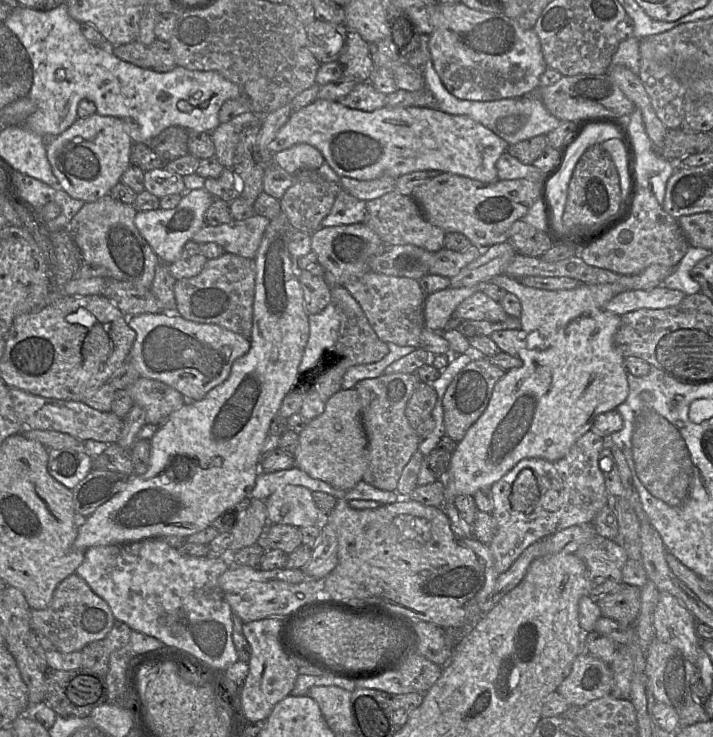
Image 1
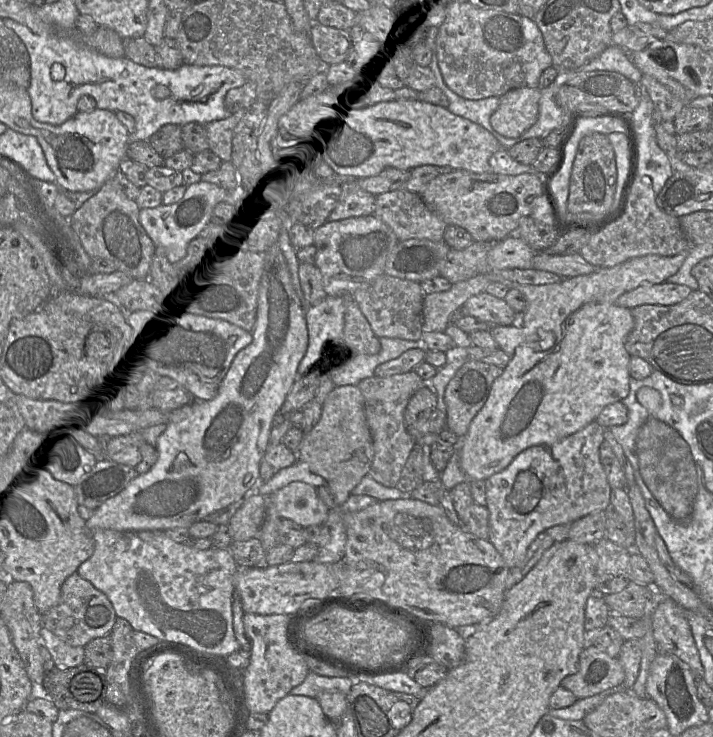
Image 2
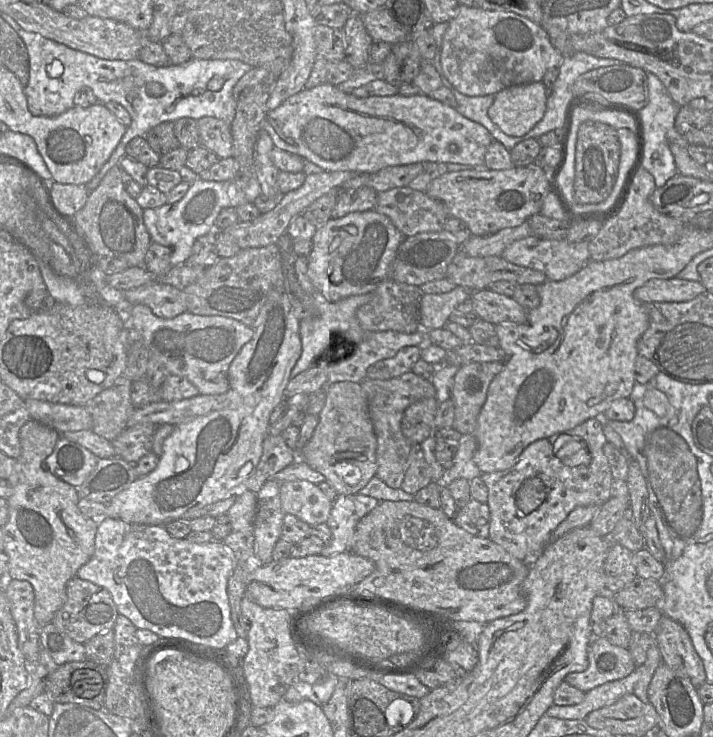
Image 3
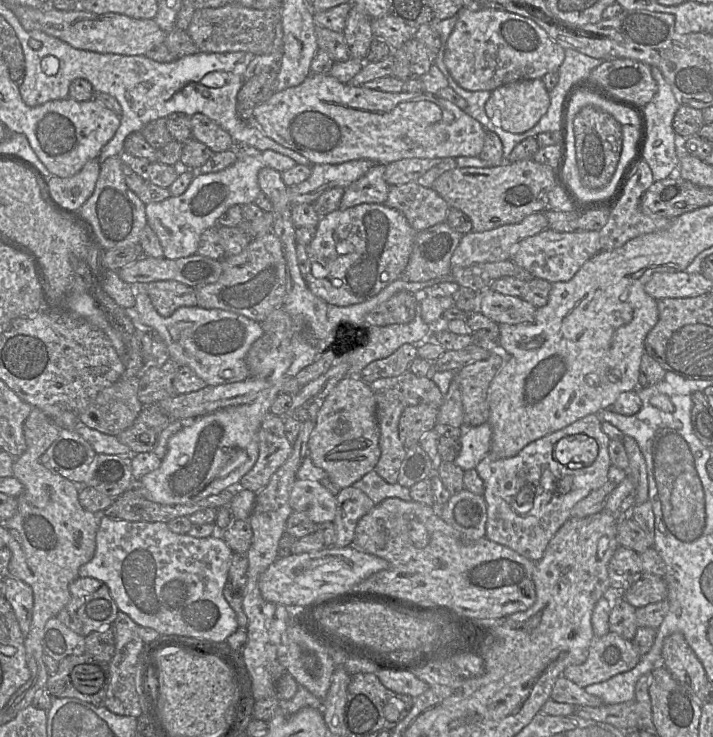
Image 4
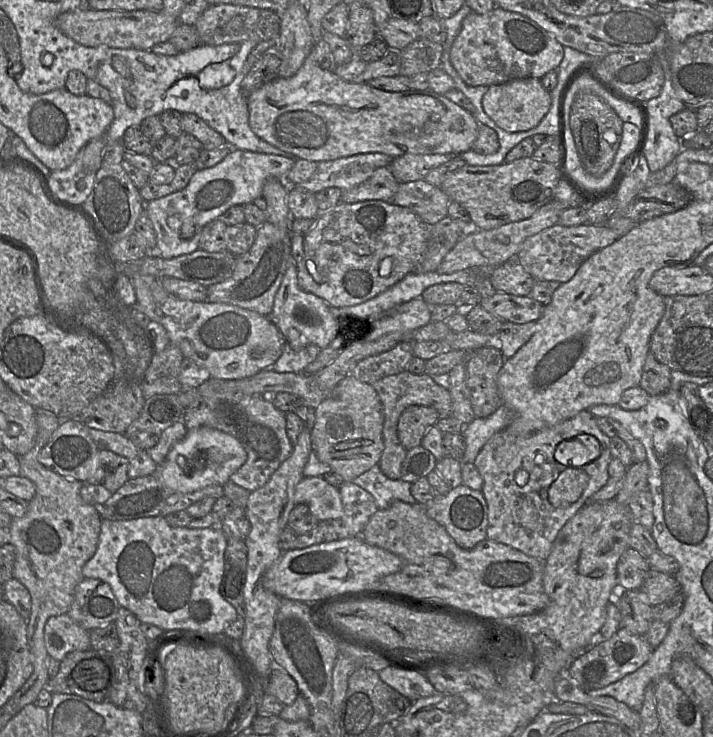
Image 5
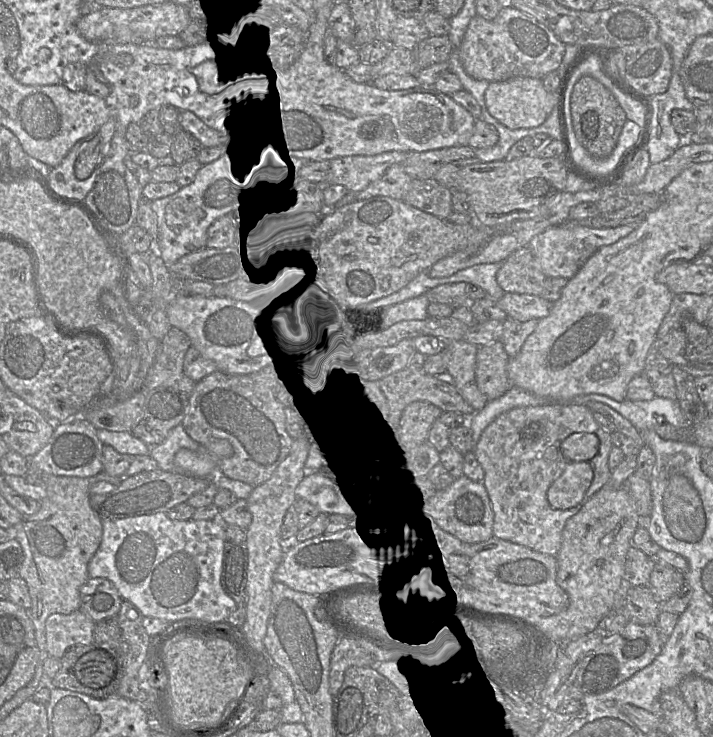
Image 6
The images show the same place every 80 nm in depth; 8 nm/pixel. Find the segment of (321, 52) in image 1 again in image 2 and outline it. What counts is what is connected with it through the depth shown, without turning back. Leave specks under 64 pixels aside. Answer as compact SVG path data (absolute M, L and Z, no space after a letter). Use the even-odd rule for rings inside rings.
M312 22L310 40L324 65L342 63L349 47L349 35L345 30Z

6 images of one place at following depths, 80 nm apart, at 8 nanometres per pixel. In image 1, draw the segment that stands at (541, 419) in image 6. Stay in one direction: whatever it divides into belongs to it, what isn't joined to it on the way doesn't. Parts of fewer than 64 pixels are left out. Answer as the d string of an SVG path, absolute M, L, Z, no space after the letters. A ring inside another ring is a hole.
M589 430L572 445L568 453L562 459L555 462L550 462L541 458L522 459L509 472L507 472L501 479L499 479L489 488L493 497L494 505L491 514L497 521L497 532L491 540L489 548L493 555L495 570L499 575L506 572L525 551L525 549L533 543L538 542L570 526L593 522L598 512L608 504L609 494L606 489L603 473L599 467L599 454L603 447L605 447L606 441L607 439L595 434L592 430Z

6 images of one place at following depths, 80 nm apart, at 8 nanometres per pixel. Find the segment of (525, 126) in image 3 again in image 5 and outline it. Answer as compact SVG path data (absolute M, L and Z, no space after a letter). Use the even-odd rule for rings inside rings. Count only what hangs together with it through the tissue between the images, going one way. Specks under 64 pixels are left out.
M533 77L516 78L502 84L491 85L483 96L482 107L485 113L503 130L507 132L527 131L536 127L550 109L552 103L550 92L547 91L541 80Z

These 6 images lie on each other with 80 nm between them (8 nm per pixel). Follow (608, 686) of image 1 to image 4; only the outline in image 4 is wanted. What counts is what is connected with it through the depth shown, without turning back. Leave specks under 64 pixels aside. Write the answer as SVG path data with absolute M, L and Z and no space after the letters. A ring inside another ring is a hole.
M608 632L594 639L584 663L568 666L563 676L579 687L586 688L630 671L641 657L632 640L615 632Z

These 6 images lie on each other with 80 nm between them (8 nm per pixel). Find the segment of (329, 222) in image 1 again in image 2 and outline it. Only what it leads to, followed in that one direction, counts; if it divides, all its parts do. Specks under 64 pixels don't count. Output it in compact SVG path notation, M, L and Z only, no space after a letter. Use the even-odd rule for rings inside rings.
M356 179L346 180L341 184L339 200L327 221L372 215L375 208L375 197L363 190Z

